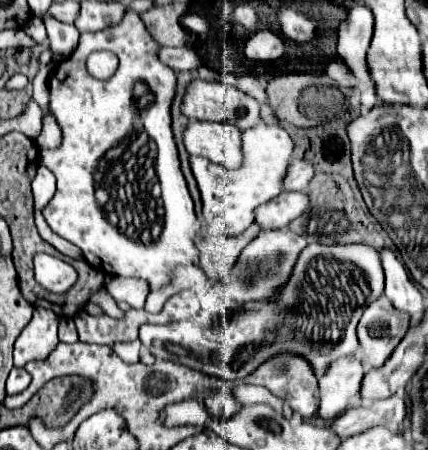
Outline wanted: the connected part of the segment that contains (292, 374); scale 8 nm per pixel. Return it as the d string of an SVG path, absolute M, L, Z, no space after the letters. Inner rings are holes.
M277 354L277 358L265 360L265 364L261 364L257 372L253 372L253 376L241 382L253 382L271 388L273 394L283 396L285 402L303 418L311 418L317 414L317 378L309 362L305 362L305 358L297 358L297 354Z

